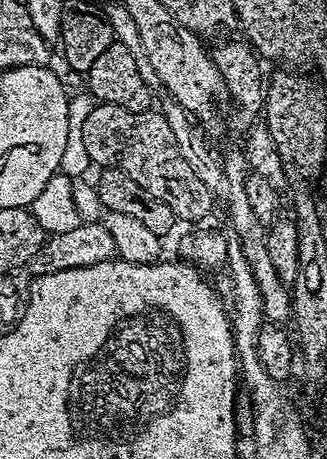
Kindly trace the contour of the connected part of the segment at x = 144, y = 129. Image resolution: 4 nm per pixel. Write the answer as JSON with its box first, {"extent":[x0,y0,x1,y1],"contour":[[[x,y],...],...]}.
{"extent":[82,102,213,224],"contour":[[[106,102],[94,105],[82,126],[83,145],[87,148],[87,155],[94,167],[127,172],[127,176],[131,176],[131,180],[135,180],[139,188],[151,192],[155,200],[163,200],[163,204],[171,208],[174,219],[181,221],[182,218],[185,222],[193,222],[189,224],[200,223],[197,221],[207,217],[213,210],[213,192],[203,180],[199,180],[195,168],[191,168],[187,160],[183,160],[183,152],[179,152],[179,144],[175,144],[175,132],[171,132],[171,124],[167,124],[164,113],[157,111],[156,114],[155,111],[156,109],[150,108],[143,112],[131,112],[127,108]]]}

